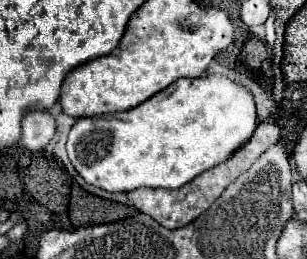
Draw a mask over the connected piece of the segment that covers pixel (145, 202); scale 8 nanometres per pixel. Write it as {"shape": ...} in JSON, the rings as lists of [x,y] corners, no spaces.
{"shape":[[[260,124],[256,128],[256,132],[252,134],[252,138],[240,146],[226,162],[210,168],[210,172],[204,172],[202,176],[196,176],[190,184],[184,184],[180,190],[152,190],[152,188],[140,188],[134,192],[128,192],[128,198],[134,202],[134,206],[152,216],[158,224],[162,224],[170,230],[181,228],[190,224],[192,220],[196,220],[202,212],[206,212],[210,208],[210,204],[226,190],[228,184],[232,184],[242,172],[246,172],[254,160],[264,154],[272,144],[276,144],[280,140],[280,130],[276,124]]]}

